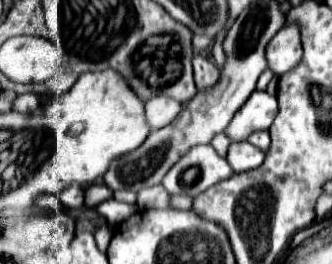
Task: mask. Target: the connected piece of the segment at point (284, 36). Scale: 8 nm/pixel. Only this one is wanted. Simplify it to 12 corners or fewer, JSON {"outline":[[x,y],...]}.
{"outline":[[282,27],[266,47],[274,77],[302,59],[298,27]]}

